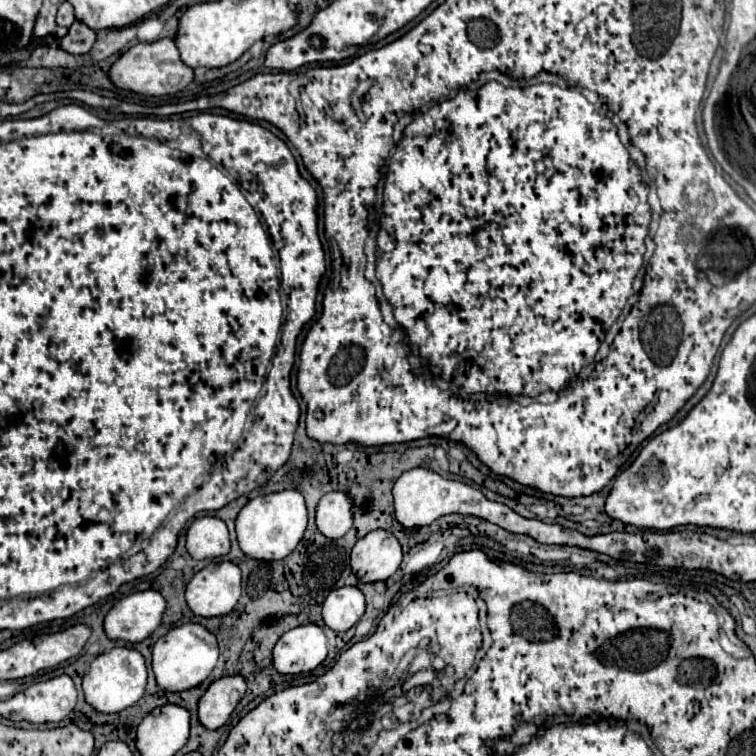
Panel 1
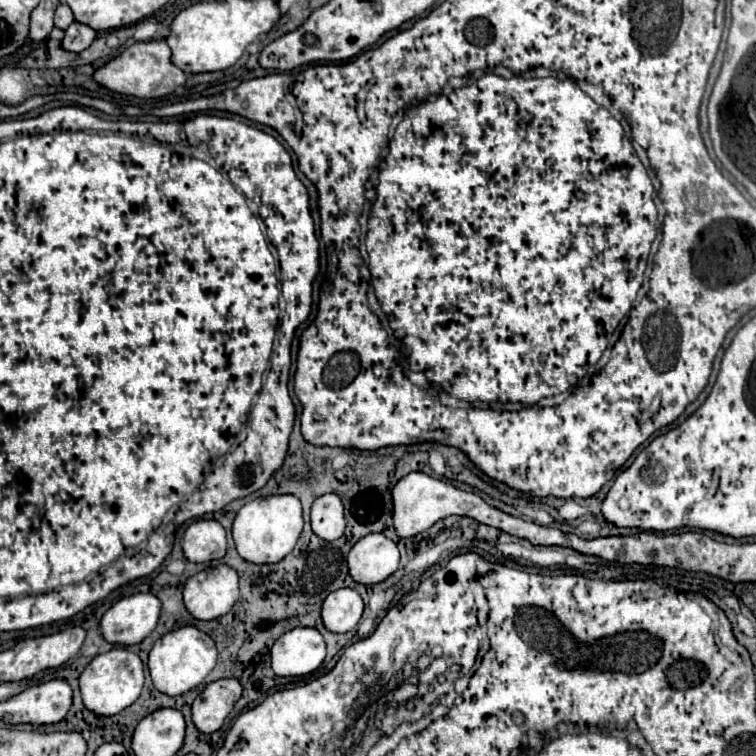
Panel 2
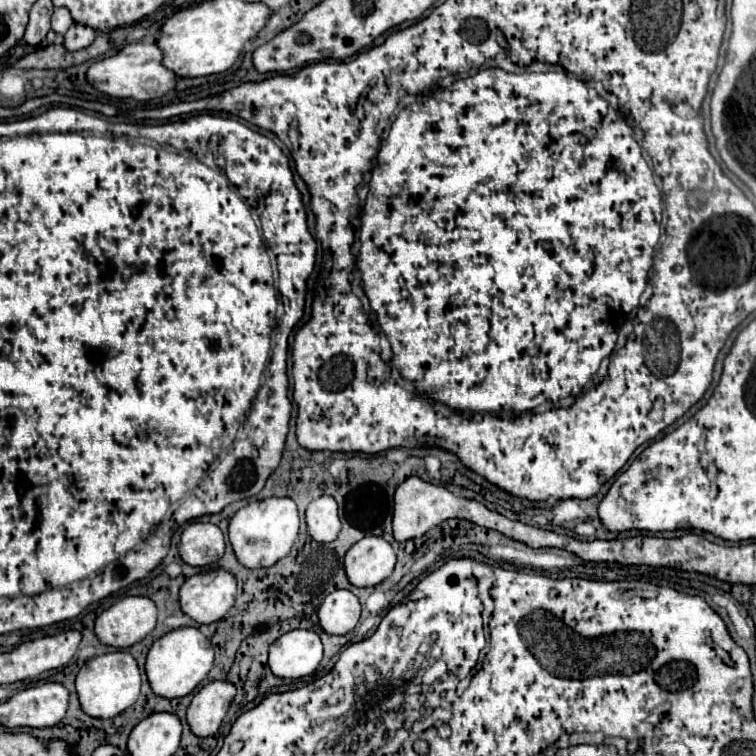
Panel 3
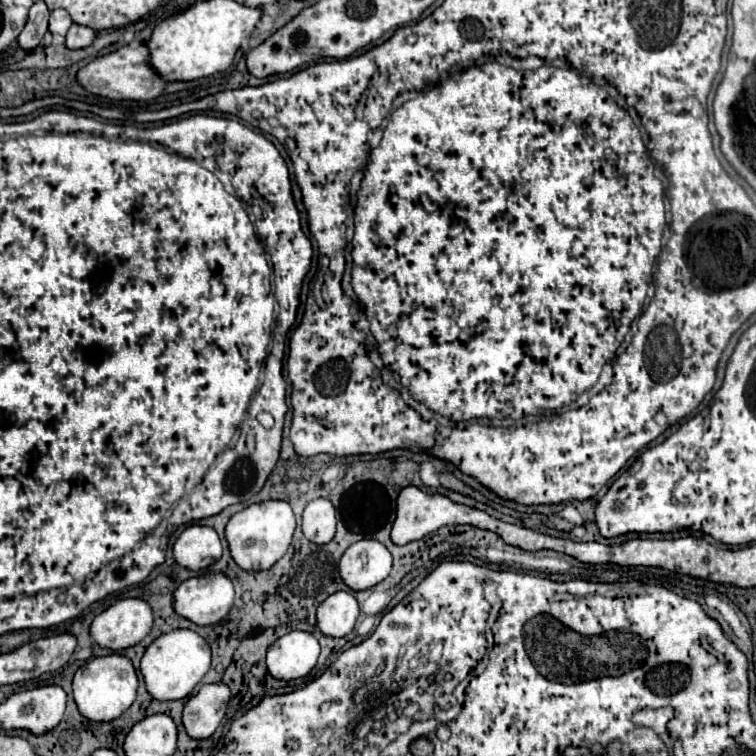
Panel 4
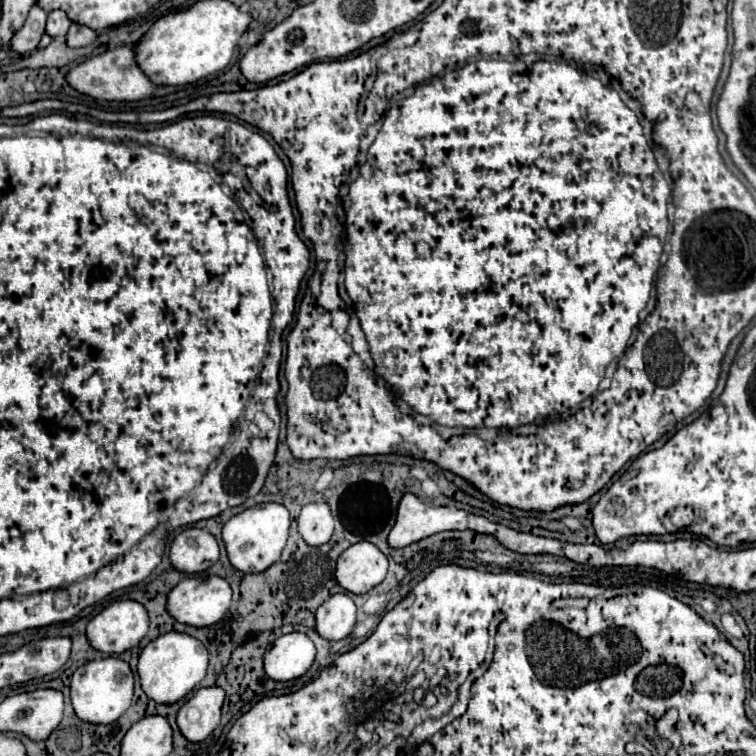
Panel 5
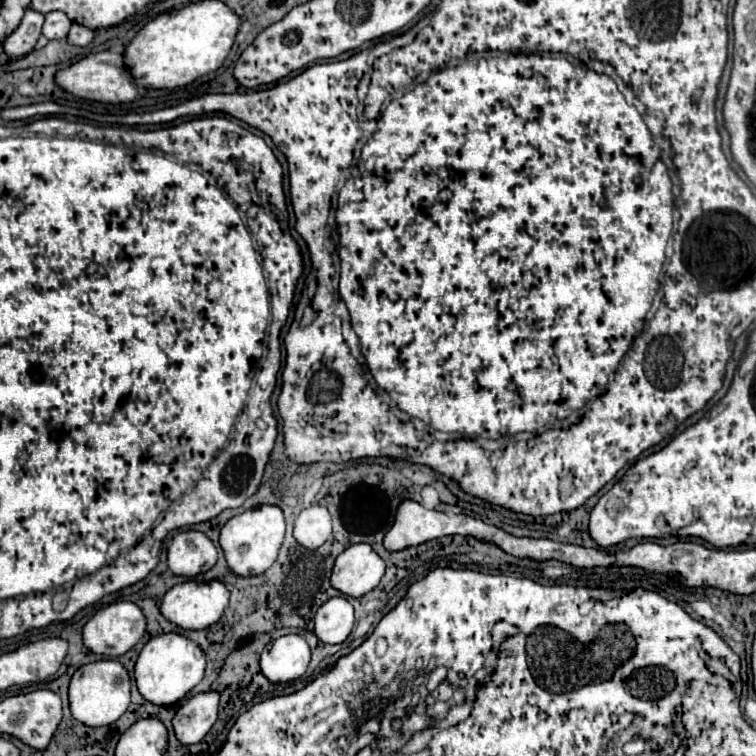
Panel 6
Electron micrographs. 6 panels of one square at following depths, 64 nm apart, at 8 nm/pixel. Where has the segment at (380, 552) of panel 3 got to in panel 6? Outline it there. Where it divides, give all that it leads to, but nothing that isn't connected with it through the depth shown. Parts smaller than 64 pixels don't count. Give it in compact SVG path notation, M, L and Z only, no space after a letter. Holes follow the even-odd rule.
M354 544L336 558L330 580L336 590L344 592L346 596L360 598L378 586L384 570L384 560L370 544Z

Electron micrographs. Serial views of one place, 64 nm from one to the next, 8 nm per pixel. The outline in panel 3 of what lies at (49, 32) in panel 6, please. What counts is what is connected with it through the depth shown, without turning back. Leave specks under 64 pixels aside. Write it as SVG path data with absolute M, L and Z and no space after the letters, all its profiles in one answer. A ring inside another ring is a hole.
M56 8L52 14L52 30L58 34L64 34L70 26L72 26L72 16L68 12L68 8Z

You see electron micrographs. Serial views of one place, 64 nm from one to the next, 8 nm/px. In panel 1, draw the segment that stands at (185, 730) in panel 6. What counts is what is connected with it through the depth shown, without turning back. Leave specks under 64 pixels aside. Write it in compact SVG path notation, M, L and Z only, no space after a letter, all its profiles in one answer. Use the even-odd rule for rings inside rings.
M240 674L222 676L212 682L206 694L198 702L198 718L208 730L216 730L226 724L238 702L246 692L246 680Z

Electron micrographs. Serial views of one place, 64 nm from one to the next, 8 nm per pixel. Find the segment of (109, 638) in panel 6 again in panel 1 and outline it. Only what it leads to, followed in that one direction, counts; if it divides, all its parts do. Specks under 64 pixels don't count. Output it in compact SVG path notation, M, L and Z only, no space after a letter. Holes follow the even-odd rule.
M144 590L120 600L106 616L104 630L110 640L142 642L162 622L166 612L166 600L156 590Z

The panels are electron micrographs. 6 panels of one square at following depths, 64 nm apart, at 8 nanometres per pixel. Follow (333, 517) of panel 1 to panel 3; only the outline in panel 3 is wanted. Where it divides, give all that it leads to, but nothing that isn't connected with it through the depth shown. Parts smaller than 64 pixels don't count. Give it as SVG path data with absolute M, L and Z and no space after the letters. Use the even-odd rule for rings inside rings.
M320 496L310 502L306 510L308 532L316 542L332 542L336 540L342 524L338 516L338 504L332 496Z

